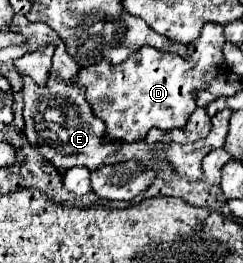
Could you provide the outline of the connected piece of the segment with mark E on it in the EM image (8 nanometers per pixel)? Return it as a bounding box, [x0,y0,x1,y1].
[22,77,122,171]

